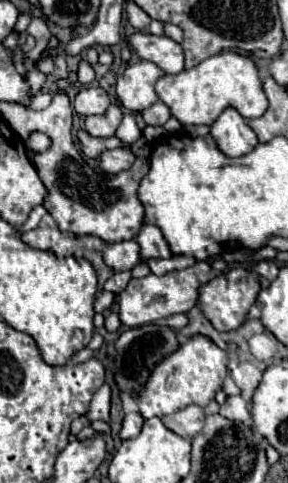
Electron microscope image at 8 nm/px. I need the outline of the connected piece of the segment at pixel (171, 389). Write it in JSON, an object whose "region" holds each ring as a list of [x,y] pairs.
{"region":[[[195,334],[187,338],[187,342],[179,344],[179,350],[175,350],[175,354],[169,354],[163,358],[163,362],[159,362],[159,366],[155,366],[151,378],[147,380],[147,386],[143,386],[143,390],[135,396],[135,402],[143,418],[161,418],[189,404],[207,406],[215,398],[217,390],[221,390],[225,376],[227,352],[219,350],[219,346],[215,346],[209,338]]]}

